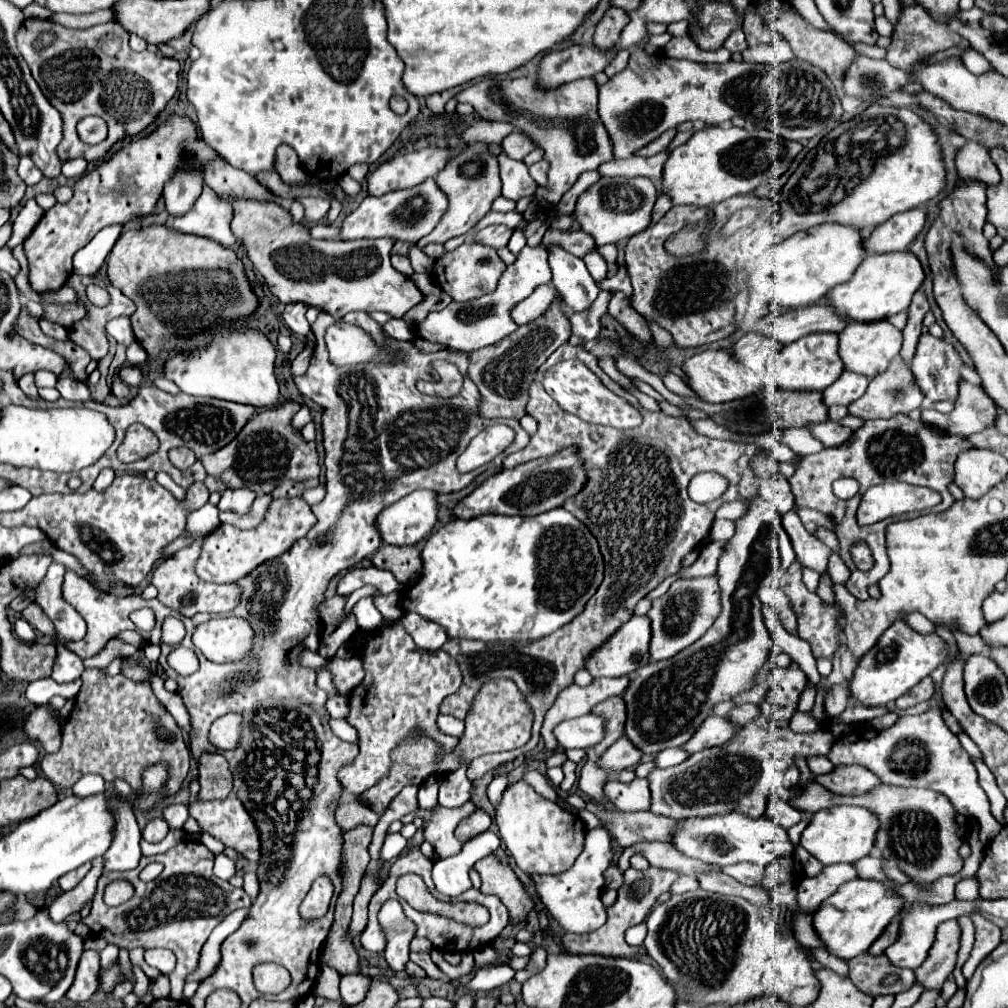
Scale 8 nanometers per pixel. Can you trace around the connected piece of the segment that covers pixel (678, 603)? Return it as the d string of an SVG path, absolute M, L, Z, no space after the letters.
M707 576L693 580L675 580L661 598L653 600L653 608L647 614L651 620L651 642L649 642L651 662L673 658L677 652L697 642L721 612L719 594L721 590L717 584L717 576Z

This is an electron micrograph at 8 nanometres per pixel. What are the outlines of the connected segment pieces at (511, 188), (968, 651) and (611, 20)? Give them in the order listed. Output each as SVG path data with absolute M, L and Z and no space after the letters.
M501 152L499 156L499 166L501 166L501 180L503 180L503 196L509 200L519 200L525 196L535 196L537 184L529 176L527 166L523 162L511 160Z
M953 628L951 632L953 632L953 636L957 640L957 646L963 656L971 656L975 652L987 652L987 646L985 646L985 642L981 642L979 634L969 636L969 634L965 634L965 632L957 630L957 628Z
M611 8L603 16L603 20L597 24L597 30L593 36L593 46L601 48L601 50L611 50L613 46L617 46L625 24L629 24L629 16L619 8Z

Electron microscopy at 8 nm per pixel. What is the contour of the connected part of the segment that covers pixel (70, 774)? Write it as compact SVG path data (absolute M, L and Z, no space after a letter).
M85 670L83 672L83 688L75 698L75 708L71 710L67 724L63 726L63 744L57 754L45 754L41 760L41 770L47 780L51 780L55 786L71 788L81 776L85 774L99 774L105 778L105 782L111 782L115 778L123 778L131 784L131 788L141 786L141 770L149 764L155 764L159 760L167 760L171 768L171 778L167 784L169 794L175 794L181 788L181 782L185 780L189 772L189 744L183 738L183 730L177 726L173 716L165 710L165 706L155 698L149 682L131 682L123 674L119 676L107 676L99 670Z

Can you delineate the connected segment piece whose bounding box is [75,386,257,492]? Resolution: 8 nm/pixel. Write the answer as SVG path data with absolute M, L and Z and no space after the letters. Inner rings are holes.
M143 386L143 388L139 390L139 394L137 394L129 404L125 404L125 406L111 408L111 406L105 406L105 404L97 404L97 402L93 402L93 400L85 402L85 406L91 406L91 408L101 410L101 412L107 414L109 422L115 426L117 440L115 440L115 444L105 452L105 456L99 458L99 462L95 462L93 466L89 466L89 468L85 468L85 470L79 470L79 472L75 474L75 476L79 476L79 478L83 480L83 484L81 484L81 488L79 488L77 492L87 492L87 490L93 486L97 474L99 474L103 468L111 468L113 472L131 472L131 474L143 474L143 472L147 472L147 470L167 472L167 474L169 474L179 486L183 486L183 488L189 488L195 480L203 482L207 474L205 474L205 468L203 468L203 464L201 464L201 456L203 456L203 454L217 452L217 450L221 450L223 446L227 446L227 444L241 432L241 428L245 426L245 422L247 422L247 420L255 414L255 410L257 410L257 408L247 406L247 404L237 404L237 402L227 402L227 400L213 400L213 398L197 398L197 396L189 396L189 394L183 394L183 392L179 392L179 394L173 396L173 394L167 394L167 392L163 392L163 390L155 388L155 386ZM133 422L141 422L141 424L145 424L147 428L151 428L151 430L159 436L161 446L159 446L159 450L157 450L153 456L149 456L149 458L145 458L145 460L141 460L141 462L123 464L123 462L119 462L119 458L117 458L115 452L117 452L117 448L119 448L121 440L123 440L123 432L125 432ZM175 446L187 446L187 448L191 448L191 450L195 452L197 462L195 462L195 466L191 466L191 472L181 472L179 468L175 468L175 466L169 462L167 452L169 452L169 448L175 448Z

